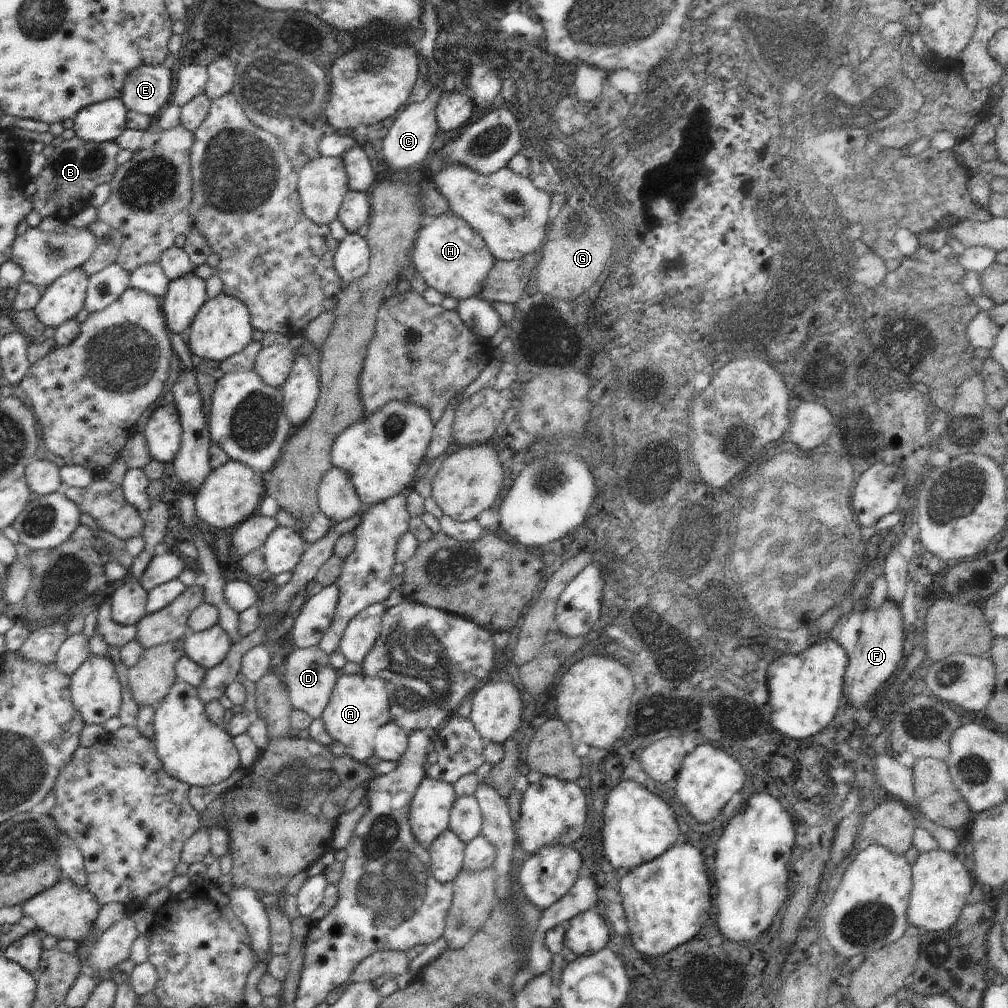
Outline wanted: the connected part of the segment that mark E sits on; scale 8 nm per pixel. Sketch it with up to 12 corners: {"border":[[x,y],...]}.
{"border":[[170,69],[128,73],[120,99],[153,117],[172,95]]}

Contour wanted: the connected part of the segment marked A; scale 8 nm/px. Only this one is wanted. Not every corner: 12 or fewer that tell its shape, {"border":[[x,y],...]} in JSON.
{"border":[[340,676],[321,719],[366,763],[391,721],[383,678]]}

